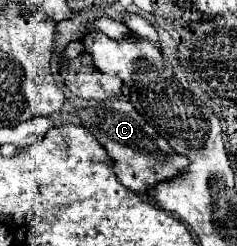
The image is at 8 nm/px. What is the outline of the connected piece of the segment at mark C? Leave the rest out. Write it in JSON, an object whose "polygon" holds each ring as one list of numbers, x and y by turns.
{"polygon":[[67,91,67,99,63,105,63,123,79,123,87,127,105,147,111,151,111,157,115,159,115,175,119,175,119,181,133,191,135,195,143,199,151,199,151,189,159,185,159,181,171,181,175,179,185,167,189,167,189,159,167,143,165,137,153,129,143,115,135,111,135,107,127,101,85,101]]}

